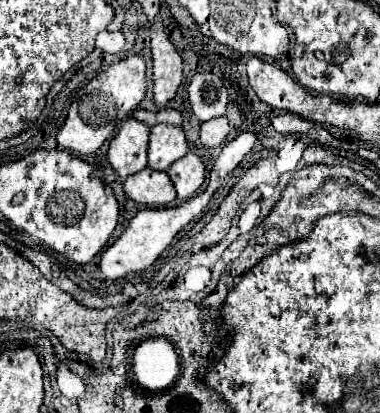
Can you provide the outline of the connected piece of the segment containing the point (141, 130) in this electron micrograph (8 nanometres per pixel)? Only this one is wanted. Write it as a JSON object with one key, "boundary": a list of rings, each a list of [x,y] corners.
{"boundary":[[[127,119],[109,143],[107,159],[121,179],[127,179],[133,173],[139,173],[147,167],[147,145],[149,145],[149,127],[137,119]]]}

